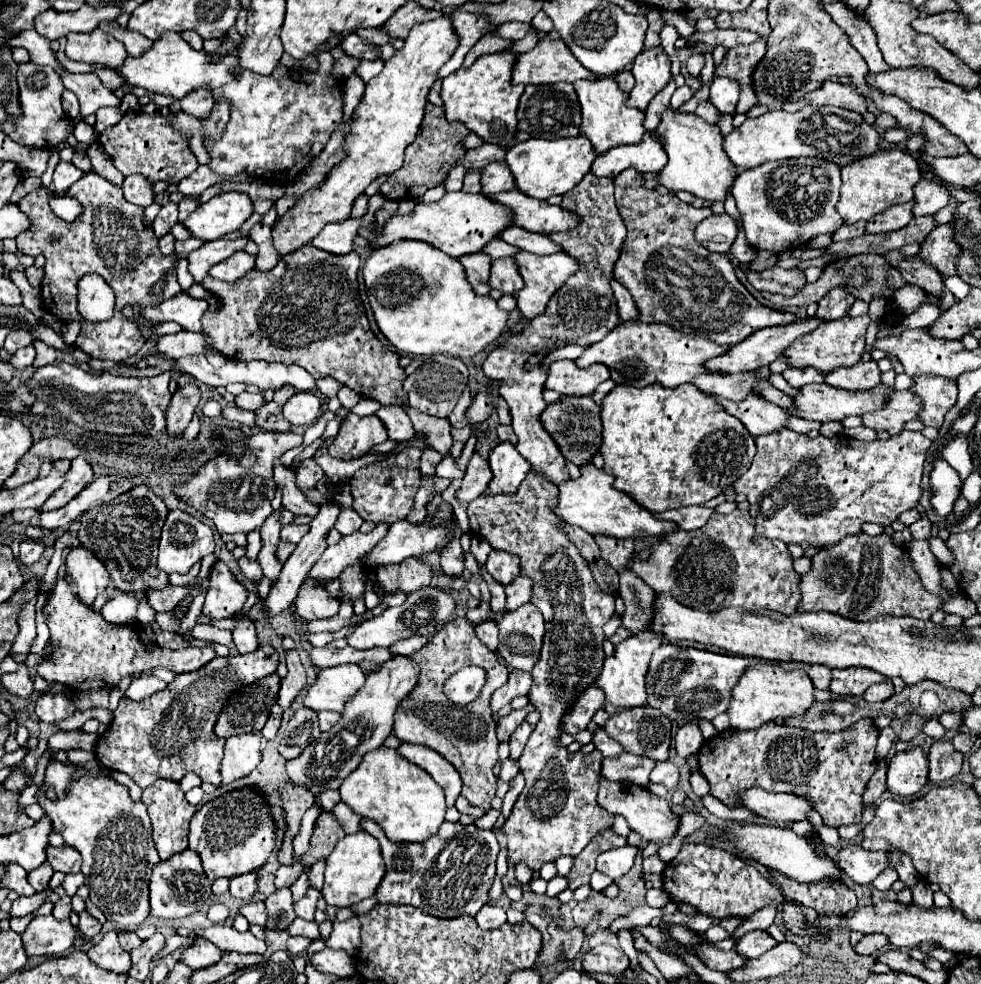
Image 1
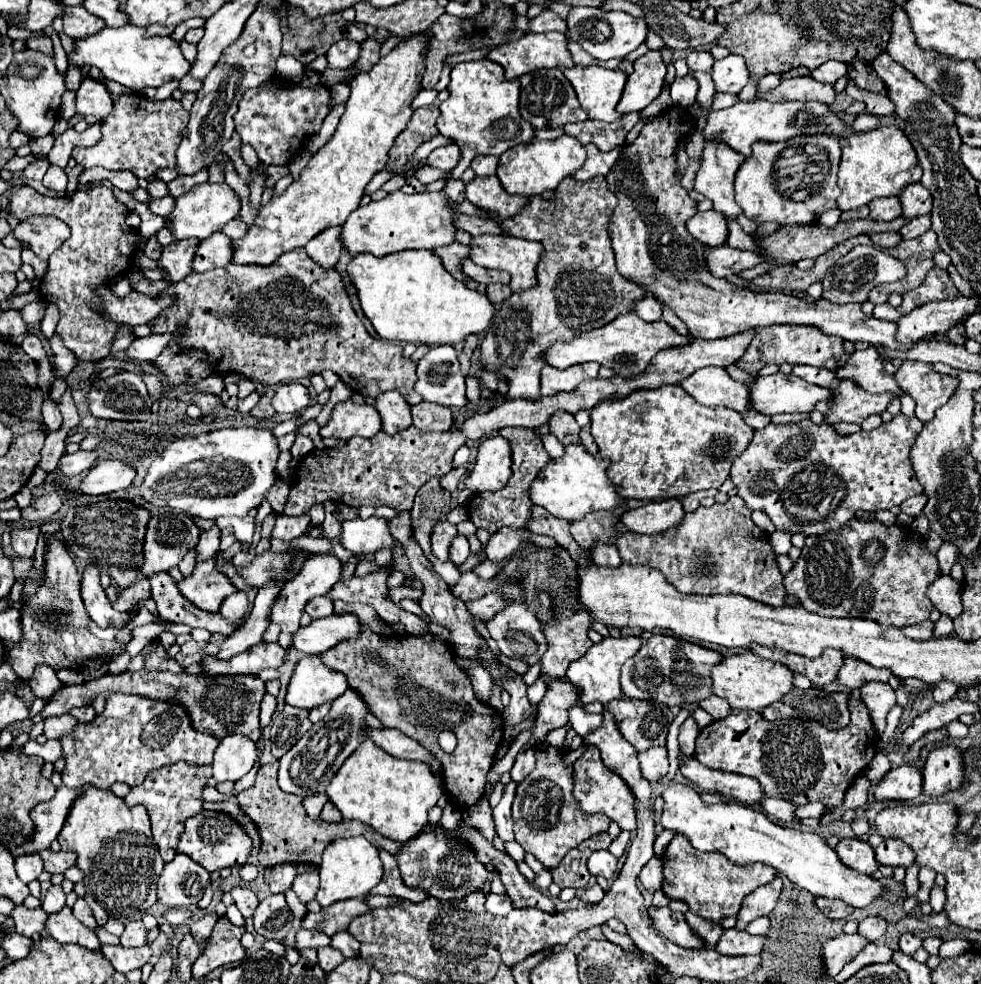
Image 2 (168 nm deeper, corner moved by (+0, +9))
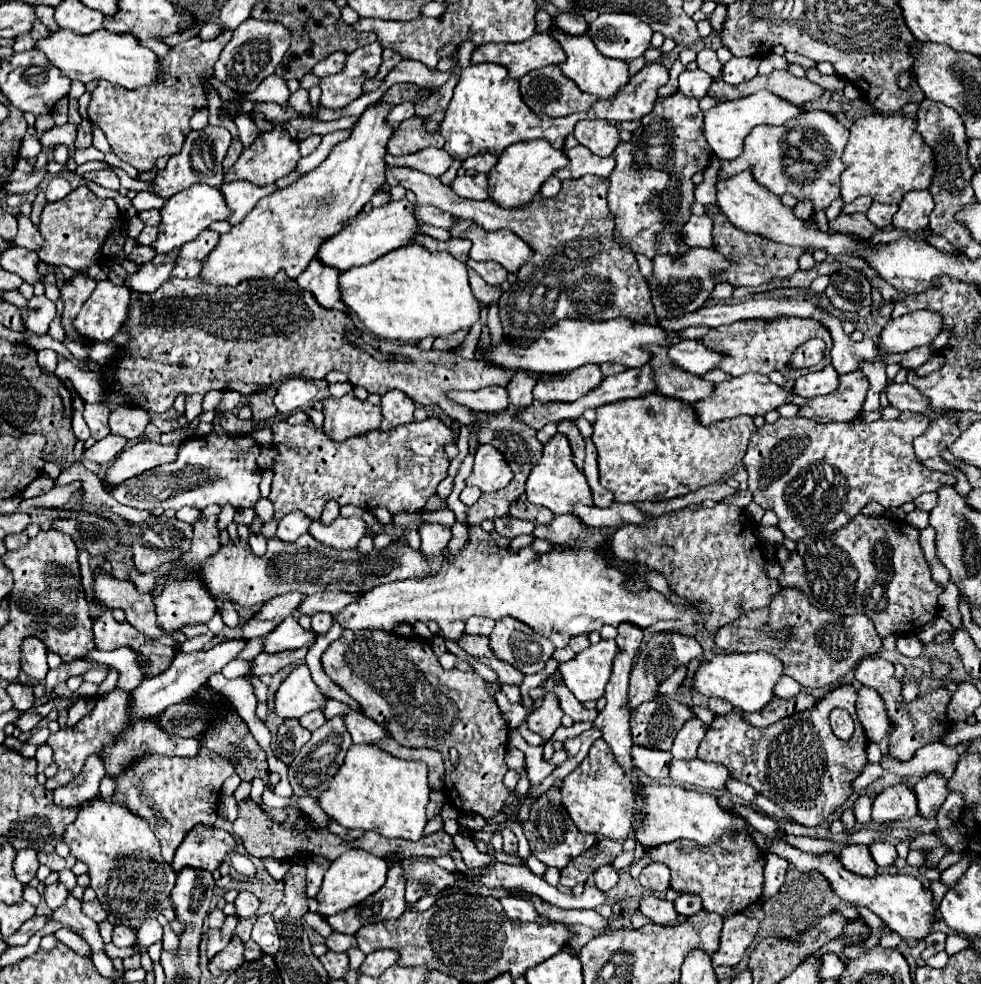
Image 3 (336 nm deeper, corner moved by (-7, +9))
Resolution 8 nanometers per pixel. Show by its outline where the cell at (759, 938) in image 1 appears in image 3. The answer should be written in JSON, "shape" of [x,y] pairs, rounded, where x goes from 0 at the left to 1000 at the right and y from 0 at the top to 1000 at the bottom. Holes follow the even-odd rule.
{"shape":[[[758,929],[738,933],[732,965],[726,970],[726,982],[750,982],[756,976],[756,970],[769,957],[773,939],[775,935],[762,933]]]}

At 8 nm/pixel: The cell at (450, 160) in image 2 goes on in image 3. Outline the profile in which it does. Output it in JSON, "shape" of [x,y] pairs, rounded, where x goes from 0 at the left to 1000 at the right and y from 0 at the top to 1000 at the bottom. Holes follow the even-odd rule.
{"shape":[[[432,150],[428,154],[414,157],[414,159],[408,159],[408,161],[393,157],[391,165],[393,165],[393,169],[414,169],[414,171],[420,171],[420,173],[426,173],[426,175],[432,175],[432,177],[446,181],[459,171],[461,161],[455,152]]]}

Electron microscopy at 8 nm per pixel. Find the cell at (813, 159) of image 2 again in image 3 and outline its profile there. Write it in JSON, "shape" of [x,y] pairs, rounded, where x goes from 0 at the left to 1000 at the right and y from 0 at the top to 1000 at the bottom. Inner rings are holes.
{"shape":[[[818,112],[811,120],[797,128],[771,128],[758,142],[758,152],[748,163],[735,163],[732,181],[741,182],[767,173],[769,183],[791,199],[801,195],[813,203],[828,203],[830,213],[842,213],[848,203],[856,199],[856,177],[860,173],[858,152],[864,142],[860,130],[846,114]]]}

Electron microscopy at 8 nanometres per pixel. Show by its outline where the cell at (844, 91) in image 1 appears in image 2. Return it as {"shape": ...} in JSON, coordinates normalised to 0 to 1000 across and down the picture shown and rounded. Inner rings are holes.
{"shape":[[[827,77],[819,79],[804,79],[796,83],[792,89],[778,96],[780,102],[786,104],[802,104],[802,102],[837,102],[841,106],[849,106],[853,100],[849,85],[833,83]]]}

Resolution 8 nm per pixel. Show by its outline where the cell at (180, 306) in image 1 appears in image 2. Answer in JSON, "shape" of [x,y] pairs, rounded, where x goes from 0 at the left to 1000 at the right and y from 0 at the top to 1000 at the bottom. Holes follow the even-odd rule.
{"shape":[[[103,293],[101,295],[107,307],[105,319],[115,325],[115,327],[125,327],[125,329],[152,329],[158,325],[166,315],[178,309],[176,301],[150,301],[144,297],[131,297],[125,305],[121,305],[113,293]]]}

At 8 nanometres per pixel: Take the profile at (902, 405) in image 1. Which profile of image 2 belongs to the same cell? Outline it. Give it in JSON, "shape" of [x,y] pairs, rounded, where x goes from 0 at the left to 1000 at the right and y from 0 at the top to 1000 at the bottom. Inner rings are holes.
{"shape":[[[851,388],[851,390],[853,392],[849,392],[849,400],[853,400],[853,404],[849,404],[847,419],[841,423],[843,431],[851,429],[880,431],[884,423],[900,421],[908,411],[908,407],[912,404],[912,400],[904,398],[886,400],[878,396],[878,392],[870,392],[870,388]]]}

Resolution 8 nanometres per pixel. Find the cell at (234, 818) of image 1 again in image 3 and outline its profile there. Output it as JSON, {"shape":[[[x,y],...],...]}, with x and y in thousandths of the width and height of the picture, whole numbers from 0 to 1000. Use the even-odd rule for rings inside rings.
{"shape":[[[200,839],[179,862],[175,882],[177,886],[183,886],[192,880],[218,886],[226,878],[226,874],[236,868],[239,860],[241,856],[232,846],[222,841],[212,843],[210,839]]]}

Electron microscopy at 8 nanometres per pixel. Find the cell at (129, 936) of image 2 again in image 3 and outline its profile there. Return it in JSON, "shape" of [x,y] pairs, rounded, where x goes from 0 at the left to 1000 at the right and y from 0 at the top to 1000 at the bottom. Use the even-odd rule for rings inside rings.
{"shape":[[[118,939],[118,941],[116,941],[116,947],[114,947],[114,959],[118,959],[120,963],[137,961],[137,959],[139,959],[139,947],[137,947],[133,941]]]}

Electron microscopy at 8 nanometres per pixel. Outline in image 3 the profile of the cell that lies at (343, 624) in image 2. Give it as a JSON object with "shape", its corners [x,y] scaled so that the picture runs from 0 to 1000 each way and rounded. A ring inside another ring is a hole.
{"shape":[[[294,626],[290,628],[275,644],[267,648],[267,663],[279,665],[279,663],[290,663],[290,661],[302,661],[306,657],[318,657],[324,646],[318,642],[306,638],[304,630]]]}

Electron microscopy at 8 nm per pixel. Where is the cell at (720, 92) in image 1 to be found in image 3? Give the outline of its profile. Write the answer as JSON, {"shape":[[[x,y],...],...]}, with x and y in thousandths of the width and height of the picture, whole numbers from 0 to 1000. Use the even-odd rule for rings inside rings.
{"shape":[[[760,57],[760,59],[746,59],[738,65],[736,69],[736,79],[742,85],[756,85],[760,81],[767,81],[773,75],[773,65],[775,61],[769,57]]]}

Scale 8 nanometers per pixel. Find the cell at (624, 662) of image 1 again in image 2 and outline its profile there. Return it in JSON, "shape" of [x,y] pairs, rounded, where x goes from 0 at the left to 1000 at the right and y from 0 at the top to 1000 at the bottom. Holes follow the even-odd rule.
{"shape":[[[619,646],[611,654],[604,654],[604,661],[600,661],[594,669],[584,673],[580,677],[578,691],[582,691],[586,697],[592,699],[592,713],[594,715],[600,715],[600,713],[619,715],[625,709],[633,709],[635,707],[633,693],[631,693],[633,679],[645,665],[649,665],[651,659],[653,659],[653,648],[651,646],[641,646],[641,648]]]}

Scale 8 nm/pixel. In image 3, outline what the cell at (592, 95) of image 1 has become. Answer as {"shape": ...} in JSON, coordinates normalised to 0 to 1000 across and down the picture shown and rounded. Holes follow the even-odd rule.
{"shape":[[[565,30],[563,37],[571,43],[573,51],[577,53],[577,61],[571,63],[573,75],[579,77],[581,81],[585,81],[591,91],[595,91],[599,96],[608,96],[612,102],[616,102],[616,100],[624,100],[628,96],[628,91],[632,91],[636,85],[640,85],[640,79],[642,79],[640,65],[636,61],[624,61],[624,59],[612,55],[599,35],[581,37],[573,30]]]}

